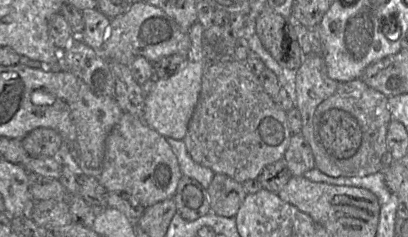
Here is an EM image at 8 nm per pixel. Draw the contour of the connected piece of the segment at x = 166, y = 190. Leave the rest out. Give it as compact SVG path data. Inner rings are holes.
M122 113L105 141L102 173L98 178L108 192L133 196L143 207L174 197L182 177L176 155L166 138L148 126L142 118Z

